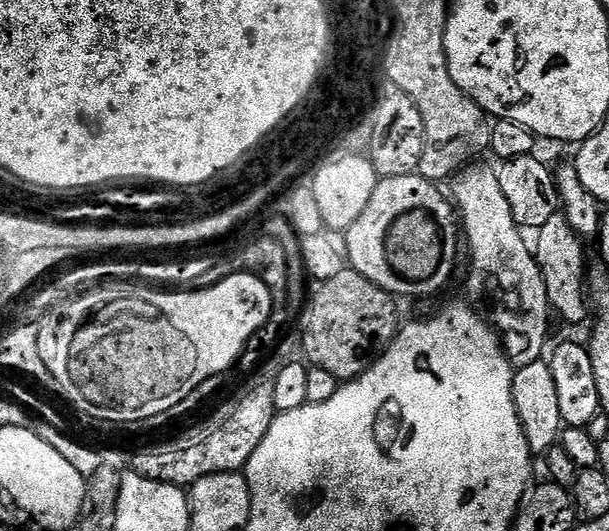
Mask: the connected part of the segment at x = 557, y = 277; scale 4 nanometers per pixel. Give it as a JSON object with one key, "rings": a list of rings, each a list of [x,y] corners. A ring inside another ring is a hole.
{"rings":[[[558,211],[544,223],[544,227],[536,231],[535,237],[536,243],[532,245],[532,254],[545,279],[549,306],[555,312],[557,310],[564,320],[570,323],[580,322],[584,313],[587,314],[588,311],[584,302],[586,262],[584,263],[581,238],[572,231],[566,217]]]}

